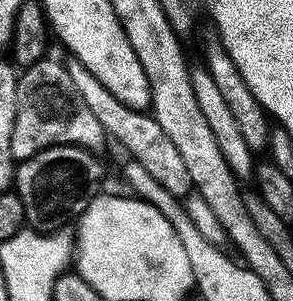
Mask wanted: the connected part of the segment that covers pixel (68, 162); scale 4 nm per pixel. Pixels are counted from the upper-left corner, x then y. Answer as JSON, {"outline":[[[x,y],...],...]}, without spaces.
{"outline":[[[59,146],[21,161],[16,168],[16,191],[24,202],[26,223],[35,232],[53,234],[69,229],[99,195],[102,164],[89,148]]]}

